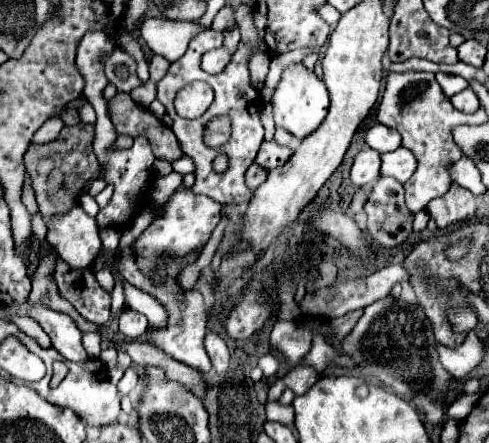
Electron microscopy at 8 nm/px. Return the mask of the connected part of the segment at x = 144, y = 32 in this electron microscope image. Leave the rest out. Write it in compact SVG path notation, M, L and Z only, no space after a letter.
M145 17L139 23L139 33L157 55L163 55L169 61L177 61L187 51L189 41L197 35L201 27L195 23L173 23L171 19L149 19Z

